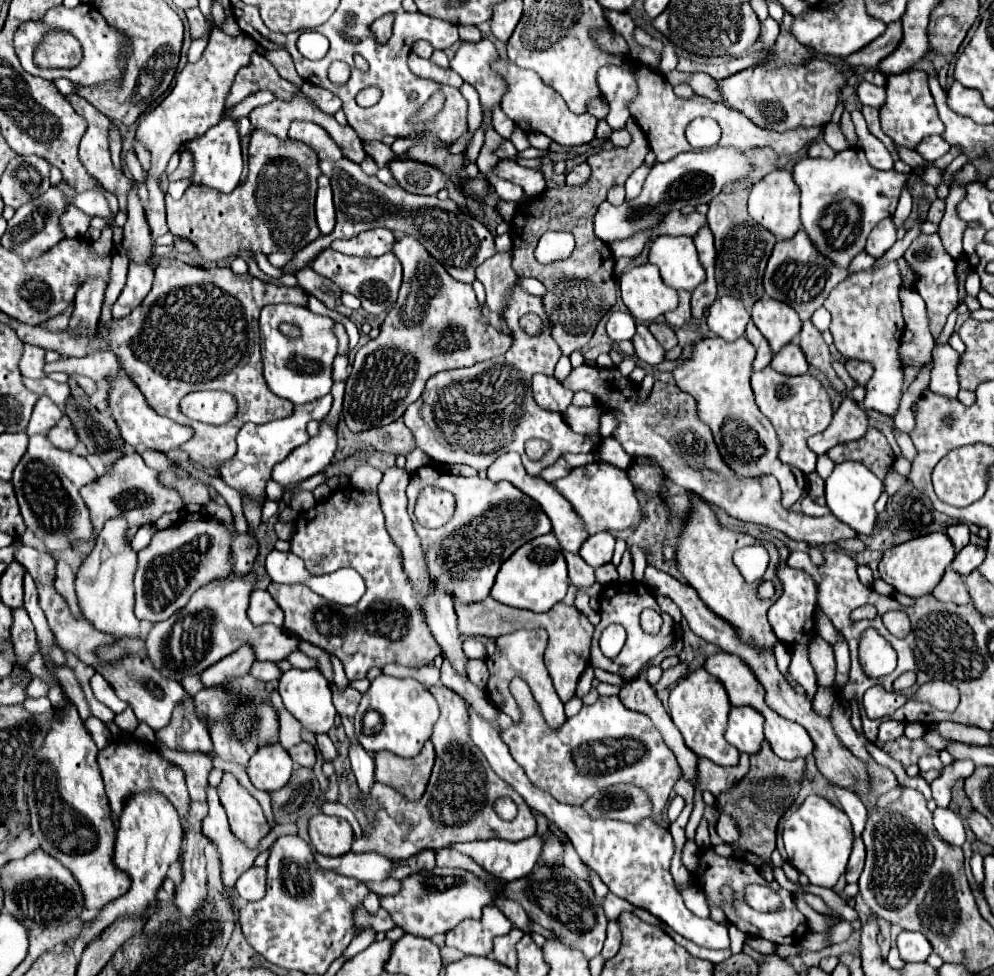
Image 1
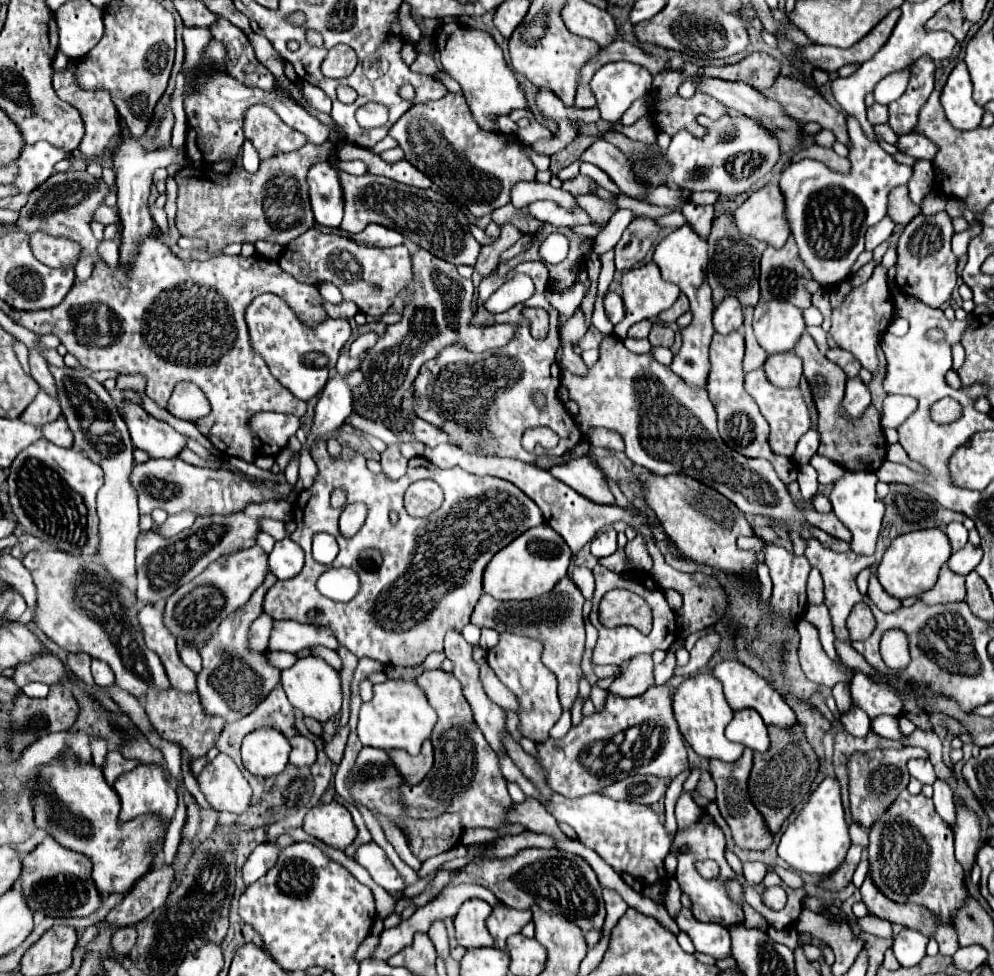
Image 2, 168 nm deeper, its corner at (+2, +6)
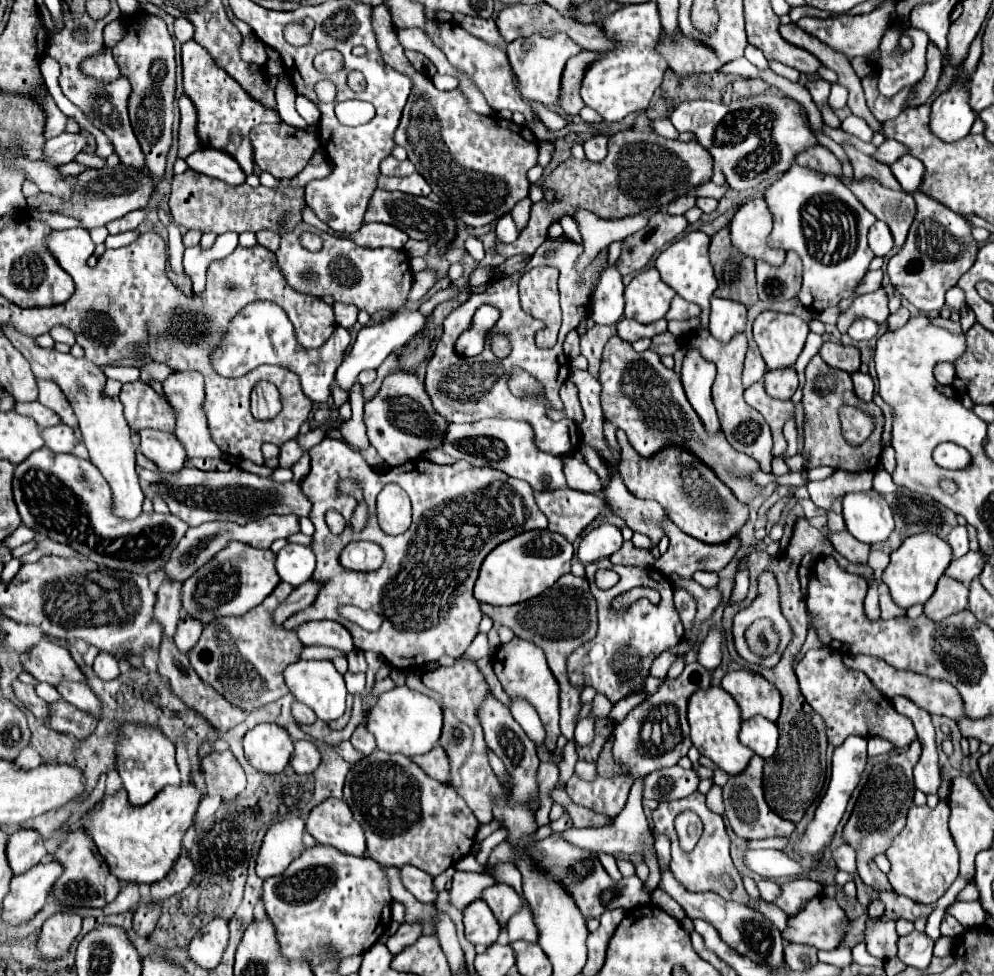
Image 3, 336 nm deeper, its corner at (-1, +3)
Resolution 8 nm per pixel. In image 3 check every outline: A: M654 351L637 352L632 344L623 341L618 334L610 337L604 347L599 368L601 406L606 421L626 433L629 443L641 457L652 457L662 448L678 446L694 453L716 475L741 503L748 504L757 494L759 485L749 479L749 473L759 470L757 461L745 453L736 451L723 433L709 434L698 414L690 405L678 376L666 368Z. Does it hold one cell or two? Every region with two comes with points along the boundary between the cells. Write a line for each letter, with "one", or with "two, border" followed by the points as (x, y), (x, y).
A: one

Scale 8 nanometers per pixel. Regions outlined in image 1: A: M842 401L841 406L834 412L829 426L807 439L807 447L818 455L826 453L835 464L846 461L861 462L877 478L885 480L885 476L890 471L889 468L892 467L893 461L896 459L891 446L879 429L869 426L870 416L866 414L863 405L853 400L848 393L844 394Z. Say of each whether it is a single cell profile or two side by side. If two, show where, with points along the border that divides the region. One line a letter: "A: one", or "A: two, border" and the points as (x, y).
A: two, border (870, 427), (857, 439), (837, 443), (825, 452)

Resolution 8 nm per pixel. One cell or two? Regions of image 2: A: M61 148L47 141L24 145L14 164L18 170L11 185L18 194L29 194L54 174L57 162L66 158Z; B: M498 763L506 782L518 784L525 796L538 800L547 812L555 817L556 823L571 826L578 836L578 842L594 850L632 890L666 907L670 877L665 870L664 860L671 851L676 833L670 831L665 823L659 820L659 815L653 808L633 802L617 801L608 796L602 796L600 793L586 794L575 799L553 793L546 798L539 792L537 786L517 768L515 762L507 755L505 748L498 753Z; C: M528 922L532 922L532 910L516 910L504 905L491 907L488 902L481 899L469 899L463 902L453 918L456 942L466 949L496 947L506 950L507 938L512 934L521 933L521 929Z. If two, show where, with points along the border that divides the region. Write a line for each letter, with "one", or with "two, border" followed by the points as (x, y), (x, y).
A: one
B: one
C: two, border (494, 907), (485, 920), (486, 928), (492, 937), (494, 946)

